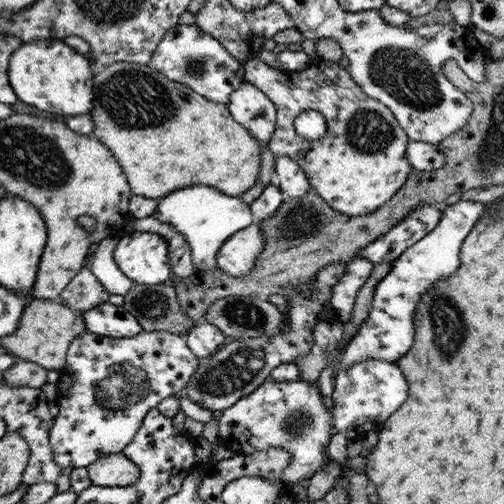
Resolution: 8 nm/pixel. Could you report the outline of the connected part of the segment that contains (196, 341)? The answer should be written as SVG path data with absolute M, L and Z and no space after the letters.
M201 321L185 336L187 346L198 359L214 355L224 346L227 336L217 326Z

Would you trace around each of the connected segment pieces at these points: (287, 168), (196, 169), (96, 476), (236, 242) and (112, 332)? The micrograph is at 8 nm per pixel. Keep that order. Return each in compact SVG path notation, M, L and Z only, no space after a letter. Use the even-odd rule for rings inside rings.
M286 155L275 156L275 180L286 198L296 198L306 194L312 186L302 167Z
M117 62L97 69L93 75L93 88L94 108L88 113L94 123L92 137L100 140L100 142L110 148L112 154L116 156L116 160L118 160L124 169L127 181L134 195L158 200L170 194L170 190L180 190L180 188L184 186L194 186L194 184L200 182L200 184L218 188L218 190L222 191L222 194L238 197L257 181L261 165L261 143L257 138L250 135L250 132L246 130L246 128L234 120L227 104L208 100L205 96L194 92L189 86L166 78L150 64L139 65L136 63Z
M123 452L102 455L87 468L90 481L99 487L128 486L141 477L138 466Z
M259 225L250 226L232 234L216 253L217 267L227 275L241 277L248 274L264 248L264 239Z
M105 302L82 313L87 333L110 338L132 338L143 331L138 320L124 305Z

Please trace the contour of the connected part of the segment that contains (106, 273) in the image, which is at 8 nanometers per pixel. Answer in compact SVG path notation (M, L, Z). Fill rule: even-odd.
M115 236L103 238L98 243L98 248L90 256L88 266L110 295L124 296L136 283L118 268L114 260L113 252L119 240L120 238Z

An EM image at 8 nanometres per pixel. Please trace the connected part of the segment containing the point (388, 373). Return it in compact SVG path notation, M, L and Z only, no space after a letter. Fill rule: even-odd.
M374 358L340 370L332 380L335 384L332 394L333 426L350 441L363 440L370 431L380 429L386 419L402 406L402 402L406 402L409 394L408 381L397 364Z

